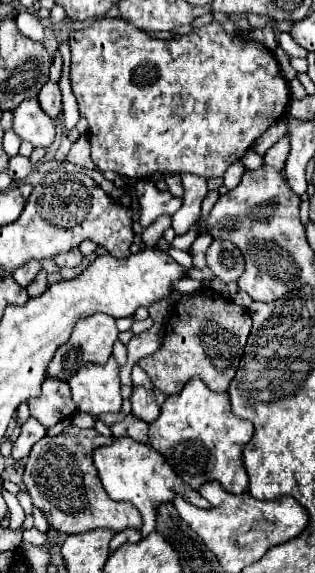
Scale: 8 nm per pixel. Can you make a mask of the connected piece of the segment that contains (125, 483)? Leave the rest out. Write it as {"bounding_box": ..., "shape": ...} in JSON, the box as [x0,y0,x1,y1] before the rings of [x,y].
{"bounding_box":[94,439,210,537],"shape":[[[112,439],[110,445],[98,447],[94,451],[94,465],[98,469],[98,477],[106,489],[106,493],[114,499],[114,501],[130,501],[142,515],[142,537],[148,537],[154,527],[156,527],[156,507],[160,503],[172,501],[174,495],[182,495],[188,503],[196,505],[196,507],[204,507],[208,509],[210,503],[200,497],[198,491],[190,489],[184,481],[180,481],[180,477],[172,471],[172,467],[166,463],[166,459],[150,445],[146,443],[136,443],[134,439]]]}

